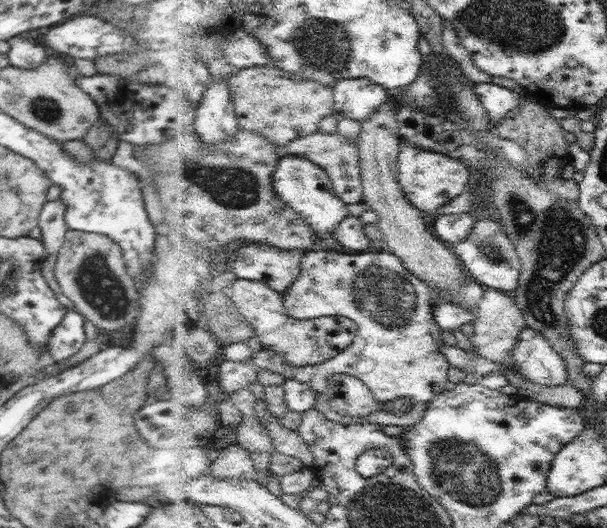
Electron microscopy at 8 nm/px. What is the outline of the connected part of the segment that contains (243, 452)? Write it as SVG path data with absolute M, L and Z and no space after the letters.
M232 443L224 449L224 454L215 463L208 464L206 470L217 477L245 477L256 479L257 467L249 450L239 443Z

